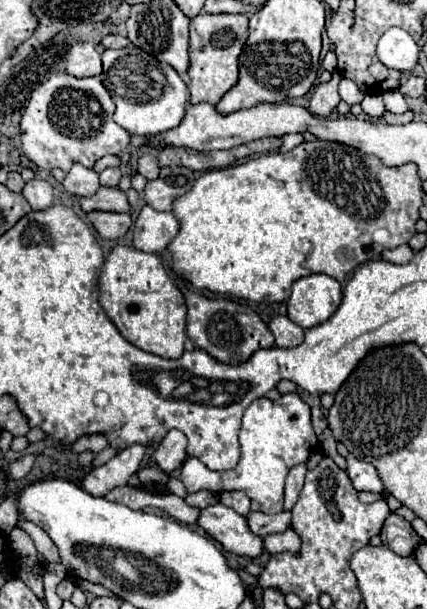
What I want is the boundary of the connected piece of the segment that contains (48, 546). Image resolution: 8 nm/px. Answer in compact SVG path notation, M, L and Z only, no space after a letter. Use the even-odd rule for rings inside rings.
M23 520L19 521L16 526L27 531L34 541L37 551L48 561L48 563L60 562L57 547L42 528L32 522Z

